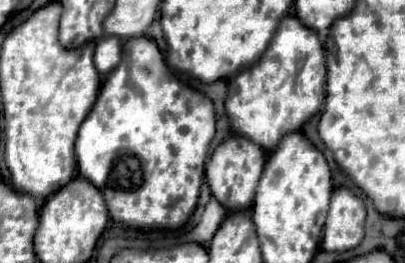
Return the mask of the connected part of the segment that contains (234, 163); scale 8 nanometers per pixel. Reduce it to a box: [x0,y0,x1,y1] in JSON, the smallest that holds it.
[207,135,265,213]

